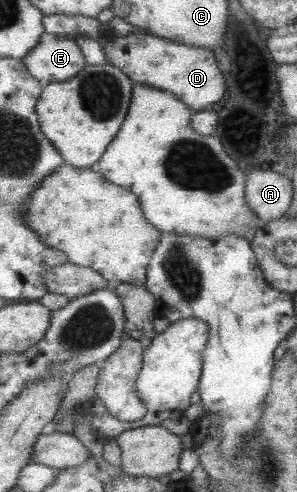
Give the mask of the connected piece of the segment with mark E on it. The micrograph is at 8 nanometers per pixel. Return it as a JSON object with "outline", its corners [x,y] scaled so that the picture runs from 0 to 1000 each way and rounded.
{"outline":[[[178,67],[145,71],[138,87],[77,122],[148,177],[242,163],[293,132],[256,81]]]}

